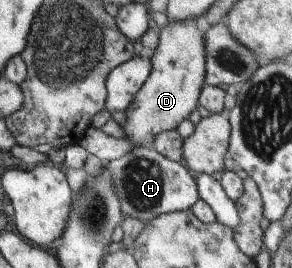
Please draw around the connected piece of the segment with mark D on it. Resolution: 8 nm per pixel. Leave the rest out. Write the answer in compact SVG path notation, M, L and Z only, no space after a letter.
M188 18L184 22L168 22L161 30L160 44L156 48L151 58L152 67L151 75L148 77L147 83L144 84L143 90L136 95L135 102L125 111L126 122L122 125L124 135L128 142L132 142L135 147L143 147L163 135L164 132L177 130L177 128L190 118L190 114L196 110L199 104L200 91L206 84L206 35L202 35L198 22Z

